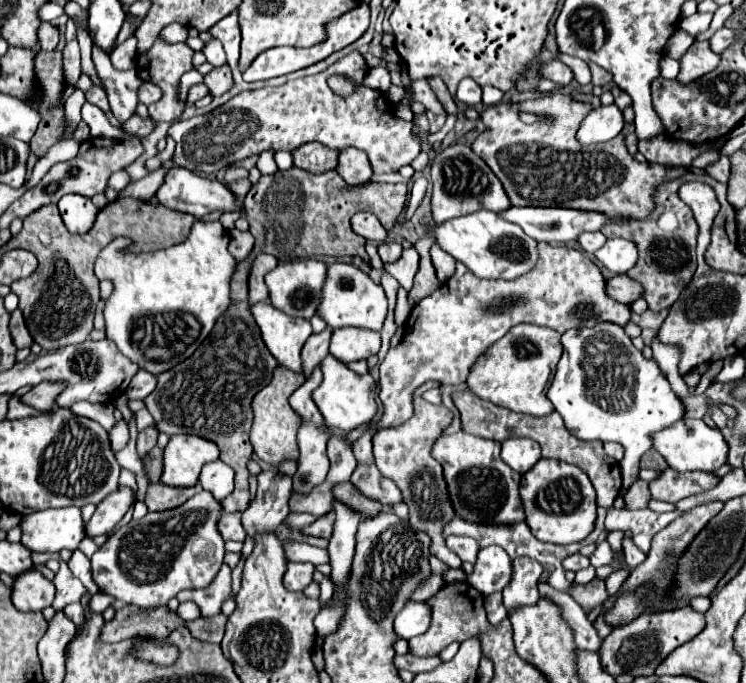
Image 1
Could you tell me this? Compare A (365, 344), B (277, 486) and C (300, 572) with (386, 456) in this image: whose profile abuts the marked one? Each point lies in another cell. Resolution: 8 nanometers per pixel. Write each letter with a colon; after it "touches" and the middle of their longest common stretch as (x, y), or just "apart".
A: apart
B: apart
C: apart

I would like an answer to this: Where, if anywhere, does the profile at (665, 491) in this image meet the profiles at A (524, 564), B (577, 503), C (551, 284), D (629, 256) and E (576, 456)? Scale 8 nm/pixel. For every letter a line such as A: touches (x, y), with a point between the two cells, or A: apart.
A: apart
B: apart
C: apart
D: apart
E: apart

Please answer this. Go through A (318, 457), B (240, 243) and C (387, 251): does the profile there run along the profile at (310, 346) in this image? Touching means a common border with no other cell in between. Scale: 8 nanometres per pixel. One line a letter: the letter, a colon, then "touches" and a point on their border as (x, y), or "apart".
A: touches (311, 371)
B: apart
C: apart

